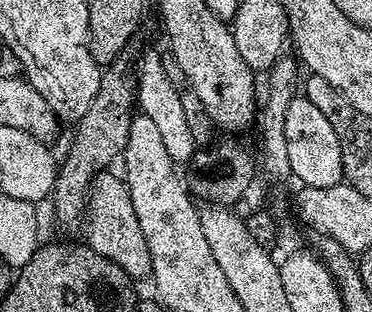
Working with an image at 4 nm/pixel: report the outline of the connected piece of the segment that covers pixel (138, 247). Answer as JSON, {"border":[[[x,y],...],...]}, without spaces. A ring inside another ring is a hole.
{"border":[[[110,173],[98,174],[90,186],[88,199],[90,231],[87,232],[84,242],[100,256],[112,260],[112,264],[120,264],[120,268],[124,268],[124,272],[131,280],[138,280],[151,273],[148,244],[144,240],[140,220],[136,220],[136,208],[132,208],[130,190],[119,175],[117,178]]]}

